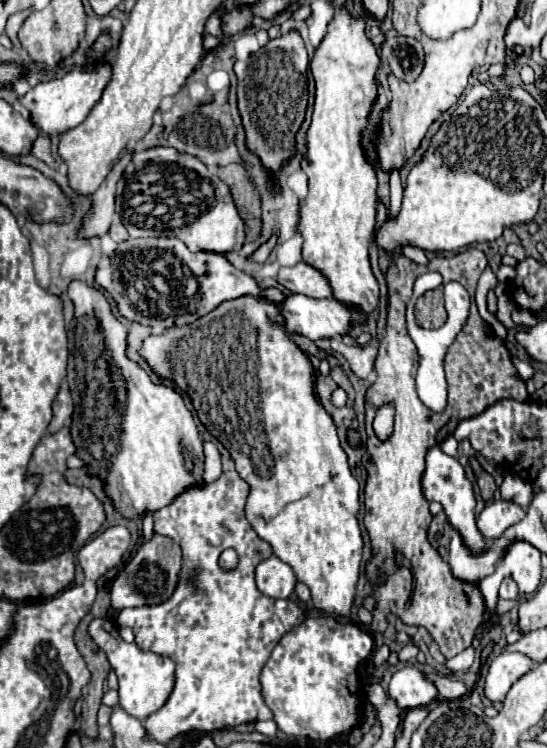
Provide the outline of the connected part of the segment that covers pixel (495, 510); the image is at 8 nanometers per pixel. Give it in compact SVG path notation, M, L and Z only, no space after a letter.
M494 500L486 504L482 514L478 516L478 528L486 540L498 538L508 526L520 522L524 518L524 508L510 500Z

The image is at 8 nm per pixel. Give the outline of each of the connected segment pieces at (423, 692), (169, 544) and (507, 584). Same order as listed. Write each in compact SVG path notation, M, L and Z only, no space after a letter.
M406 666L392 676L388 694L390 698L396 700L396 704L402 710L412 710L412 708L428 706L432 700L436 700L438 688L422 670L414 666Z
M154 534L148 542L144 542L138 548L136 556L116 576L110 590L112 608L122 610L132 606L152 606L152 604L160 604L168 600L172 596L172 590L176 588L178 572L180 572L180 546L168 536Z
M504 578L502 586L500 586L500 598L508 598L508 600L516 600L518 598L518 586L512 578Z

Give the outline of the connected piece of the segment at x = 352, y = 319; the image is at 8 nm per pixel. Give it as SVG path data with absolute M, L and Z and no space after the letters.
M290 294L284 298L284 302L278 304L280 314L284 318L284 330L288 334L302 334L310 340L320 340L320 338L334 338L336 334L346 334L350 332L352 326L362 322L362 314L354 308L348 308L334 298L324 298L324 300L314 300L302 294Z

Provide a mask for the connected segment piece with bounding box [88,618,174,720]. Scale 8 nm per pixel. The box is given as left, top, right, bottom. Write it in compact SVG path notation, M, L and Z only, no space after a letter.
M104 618L92 620L88 626L88 634L106 652L112 668L118 674L120 706L126 714L130 714L138 720L146 720L150 714L154 714L156 710L160 710L166 704L166 700L174 688L174 662L170 658L154 654L154 652L142 652L136 644L124 642L118 634L118 626Z

